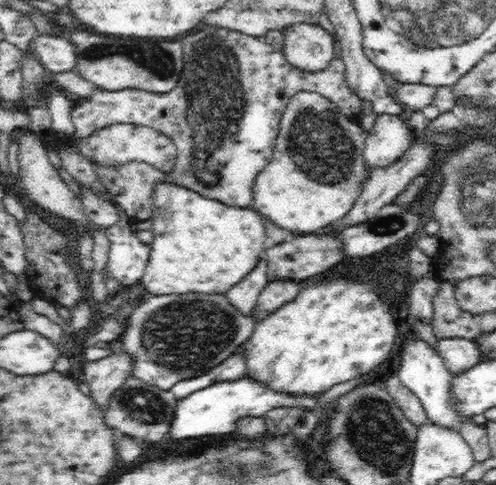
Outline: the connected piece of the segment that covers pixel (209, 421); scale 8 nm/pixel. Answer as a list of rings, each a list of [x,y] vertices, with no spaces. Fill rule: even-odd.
[[[248,374],[240,376],[238,380],[218,381],[214,385],[189,394],[186,398],[179,399],[174,418],[169,426],[168,440],[184,442],[184,440],[196,440],[202,436],[208,436],[208,438],[230,436],[236,432],[236,422],[239,422],[240,418],[265,417],[270,410],[280,407],[280,398],[272,398],[272,394],[264,394],[264,390],[256,390],[256,386],[252,386],[252,382],[244,382],[246,375]]]

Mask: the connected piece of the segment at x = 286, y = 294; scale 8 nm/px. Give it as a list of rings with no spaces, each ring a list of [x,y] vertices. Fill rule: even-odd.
[[[277,280],[270,282],[257,301],[257,313],[267,316],[291,302],[299,294],[303,283],[294,280]]]

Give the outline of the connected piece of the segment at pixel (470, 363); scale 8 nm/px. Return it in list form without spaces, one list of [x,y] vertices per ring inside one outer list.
[[[468,339],[440,340],[437,353],[443,358],[446,368],[454,375],[462,374],[480,362],[480,350]]]

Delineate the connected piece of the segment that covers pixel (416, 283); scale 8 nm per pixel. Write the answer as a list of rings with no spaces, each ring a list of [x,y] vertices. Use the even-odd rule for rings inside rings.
[[[428,274],[420,279],[412,279],[410,295],[410,315],[422,320],[430,321],[433,318],[433,297],[439,292],[440,286],[435,278]]]

